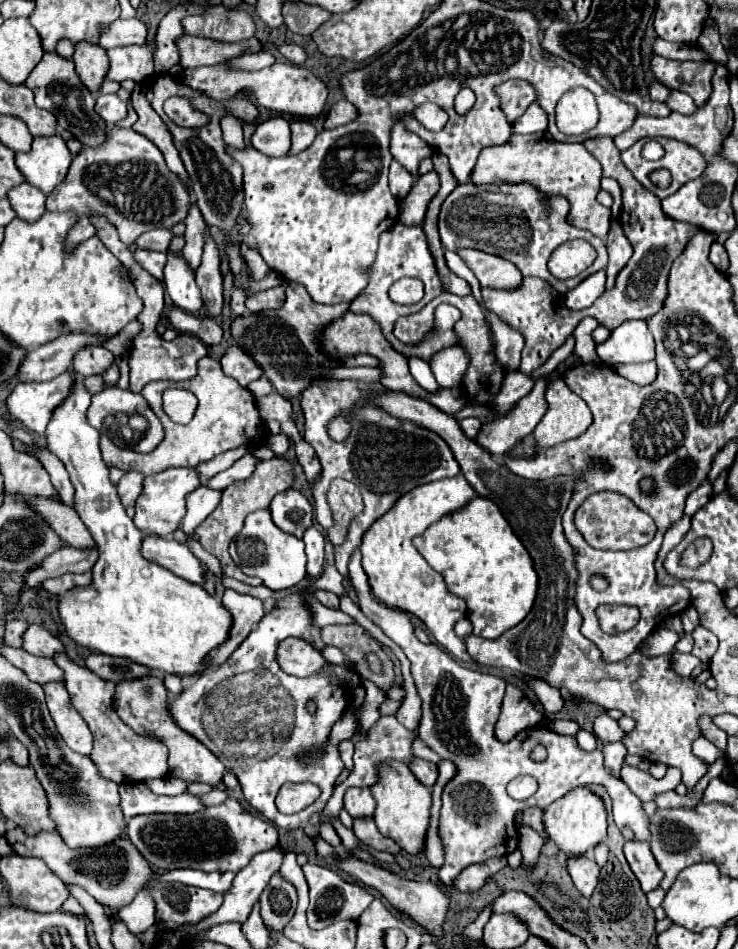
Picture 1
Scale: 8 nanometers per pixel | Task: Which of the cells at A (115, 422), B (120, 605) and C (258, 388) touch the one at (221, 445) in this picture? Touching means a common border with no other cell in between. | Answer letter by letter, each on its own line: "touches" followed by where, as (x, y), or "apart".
A: touches (135, 448)
B: touches (101, 452)
C: touches (251, 392)

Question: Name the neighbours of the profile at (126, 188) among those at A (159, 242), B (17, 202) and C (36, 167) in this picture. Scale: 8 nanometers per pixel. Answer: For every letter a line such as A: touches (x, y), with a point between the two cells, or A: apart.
A: touches (151, 230)
B: touches (44, 204)
C: touches (64, 177)

